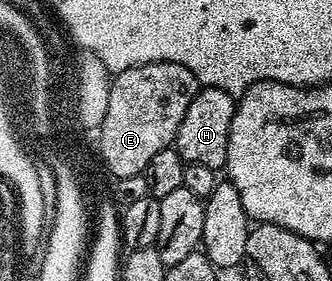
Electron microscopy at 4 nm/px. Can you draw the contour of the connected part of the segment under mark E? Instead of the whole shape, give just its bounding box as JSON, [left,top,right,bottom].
[97,63,201,180]

